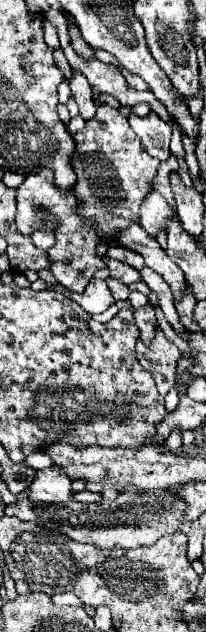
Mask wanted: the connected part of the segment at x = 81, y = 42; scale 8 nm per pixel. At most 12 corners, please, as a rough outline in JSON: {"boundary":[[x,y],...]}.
{"boundary":[[75,23],[69,25],[73,49],[81,57],[91,59],[93,47],[81,39]]}

